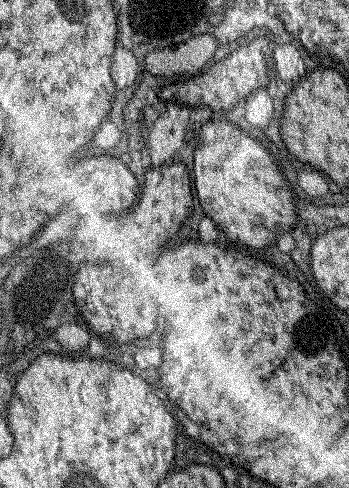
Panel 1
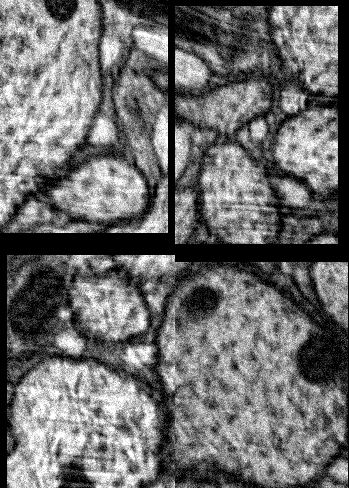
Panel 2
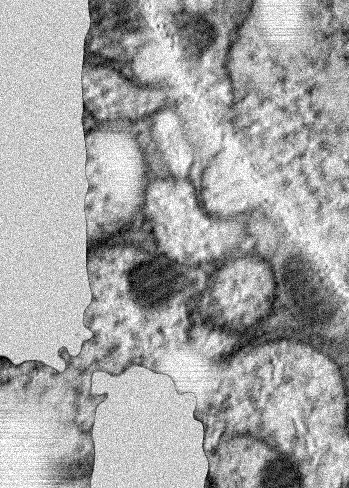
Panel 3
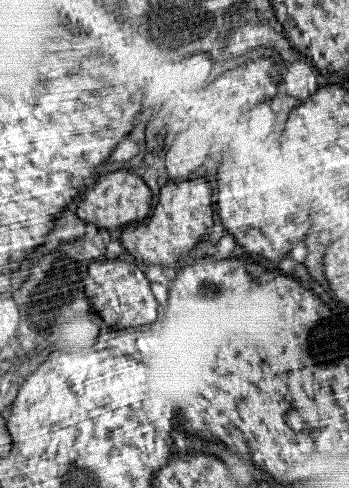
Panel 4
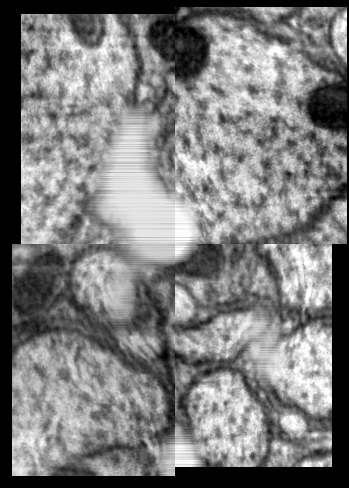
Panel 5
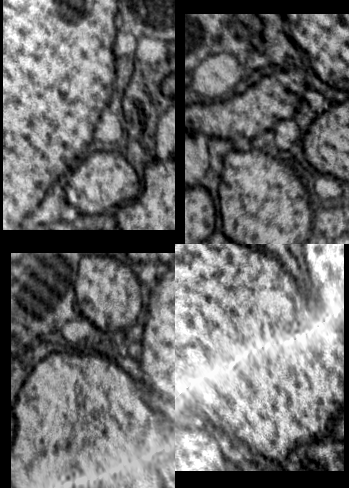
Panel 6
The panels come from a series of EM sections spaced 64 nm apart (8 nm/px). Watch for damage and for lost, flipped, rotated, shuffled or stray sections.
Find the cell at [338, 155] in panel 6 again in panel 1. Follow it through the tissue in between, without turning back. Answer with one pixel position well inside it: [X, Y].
[325, 123]

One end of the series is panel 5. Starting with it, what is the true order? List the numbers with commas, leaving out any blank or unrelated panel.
5, 3, 2, 4, 1, 6

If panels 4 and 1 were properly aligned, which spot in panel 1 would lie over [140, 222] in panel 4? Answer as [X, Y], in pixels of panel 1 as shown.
[125, 213]

